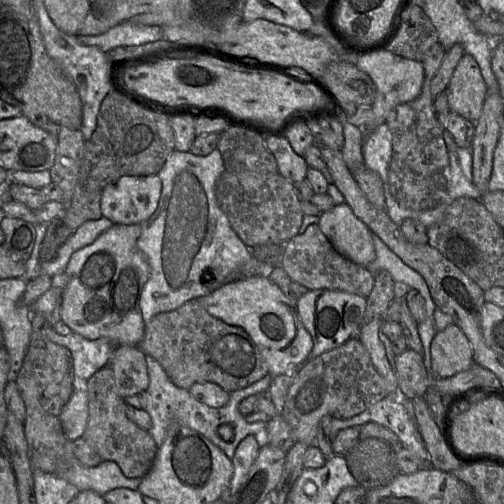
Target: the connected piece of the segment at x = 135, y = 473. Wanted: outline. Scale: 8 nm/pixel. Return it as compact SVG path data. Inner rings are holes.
M109 365L86 382L88 391L88 422L82 438L103 460L114 461L128 478L144 478L153 467L158 447L148 432L126 416L125 399L118 393L113 370Z

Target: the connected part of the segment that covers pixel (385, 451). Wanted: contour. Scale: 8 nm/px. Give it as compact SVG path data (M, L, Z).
M377 438L358 440L344 458L353 477L367 491L388 485L400 473L395 449Z

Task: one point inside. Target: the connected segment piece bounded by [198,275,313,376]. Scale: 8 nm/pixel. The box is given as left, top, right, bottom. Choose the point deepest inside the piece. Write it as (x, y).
(256, 304)

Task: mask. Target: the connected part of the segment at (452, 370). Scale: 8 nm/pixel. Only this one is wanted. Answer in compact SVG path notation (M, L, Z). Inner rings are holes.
M451 324L436 333L431 343L431 364L438 378L451 377L473 366L471 344L459 326Z

